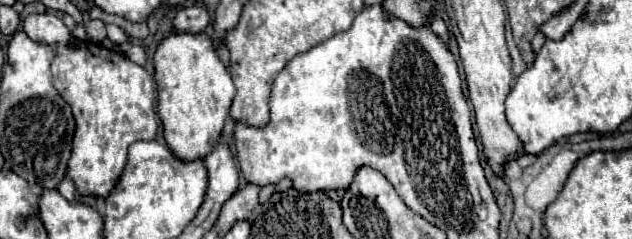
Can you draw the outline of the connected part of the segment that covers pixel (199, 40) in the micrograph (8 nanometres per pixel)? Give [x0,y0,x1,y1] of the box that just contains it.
[153,29,235,161]

